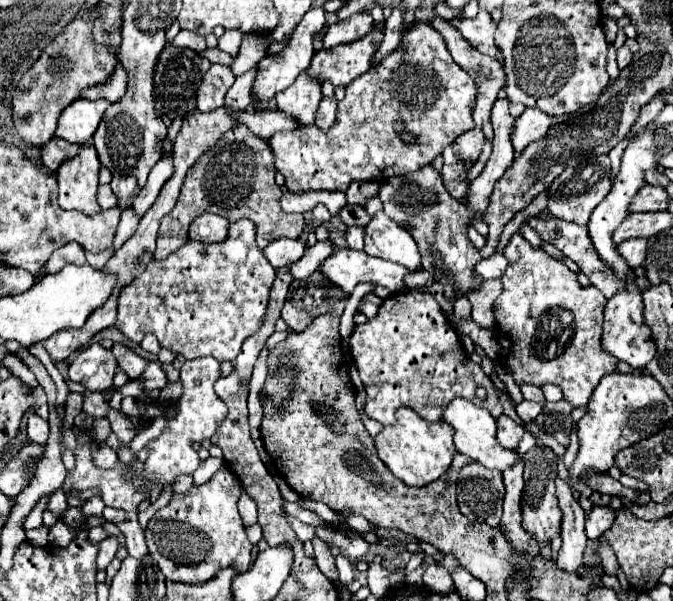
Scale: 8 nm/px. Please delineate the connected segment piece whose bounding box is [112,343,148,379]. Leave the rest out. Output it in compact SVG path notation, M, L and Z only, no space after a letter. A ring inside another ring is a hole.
M114 343L112 353L114 353L114 357L116 357L118 369L124 371L124 373L128 375L128 379L138 377L138 375L146 369L146 365L148 365L148 361L144 361L142 357L138 357L134 351L130 351L130 349L128 349L126 345L122 345L122 343Z

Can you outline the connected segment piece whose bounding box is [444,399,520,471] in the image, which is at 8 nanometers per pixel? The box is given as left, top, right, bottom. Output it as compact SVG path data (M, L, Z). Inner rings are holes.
M454 399L444 411L444 421L456 429L456 433L454 433L456 449L460 453L468 455L472 461L476 461L488 469L498 469L498 471L506 471L518 463L520 457L516 451L504 449L502 445L498 445L498 441L496 441L496 419L488 411L484 411L482 407L474 405L472 401Z

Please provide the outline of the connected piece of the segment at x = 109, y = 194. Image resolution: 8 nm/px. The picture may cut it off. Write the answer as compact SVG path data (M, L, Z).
M100 185L98 187L98 193L96 193L96 199L98 199L98 205L102 209L112 209L112 207L118 205L118 197L110 189L110 185Z

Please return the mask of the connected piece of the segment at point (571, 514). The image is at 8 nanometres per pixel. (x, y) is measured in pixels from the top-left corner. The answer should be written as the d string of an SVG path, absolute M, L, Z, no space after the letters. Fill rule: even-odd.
M558 479L556 493L562 509L562 549L554 559L554 565L566 573L574 573L582 567L582 557L588 541L584 533L584 509L574 499L566 481Z

